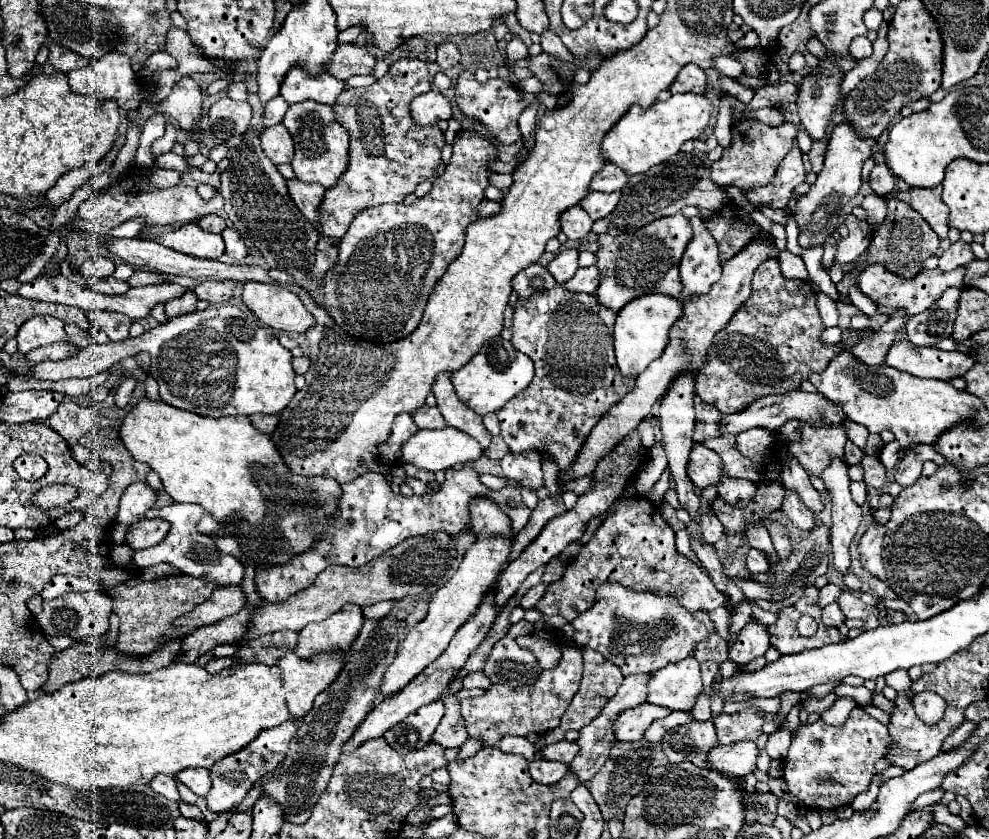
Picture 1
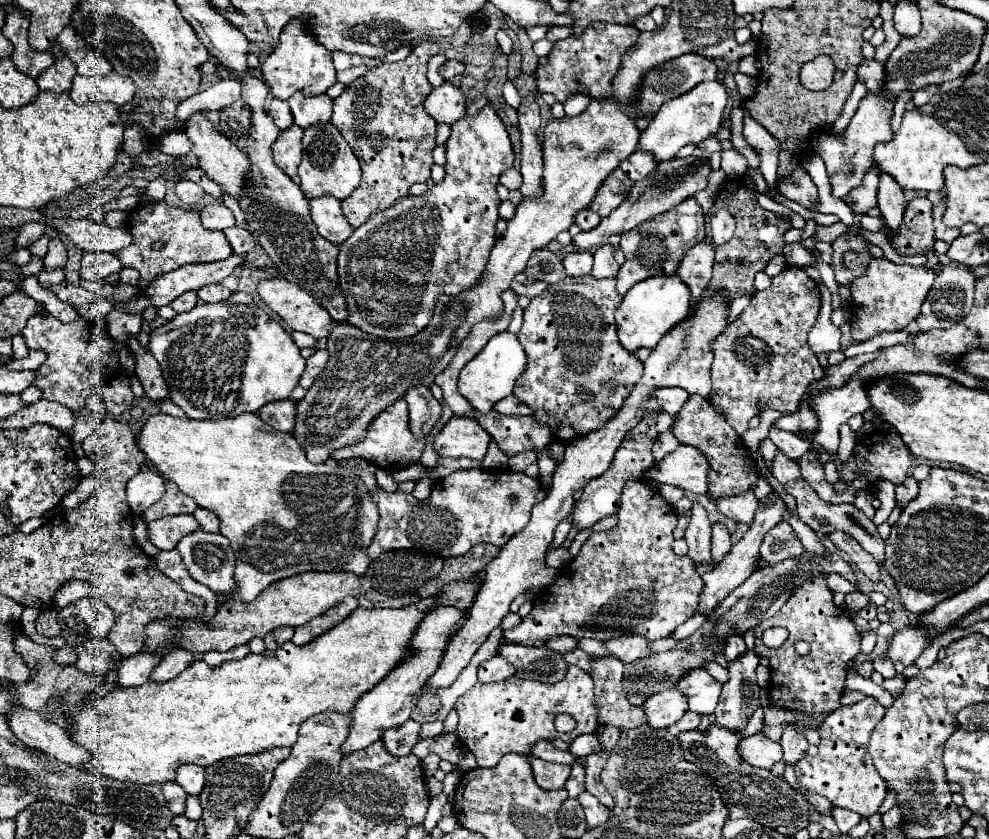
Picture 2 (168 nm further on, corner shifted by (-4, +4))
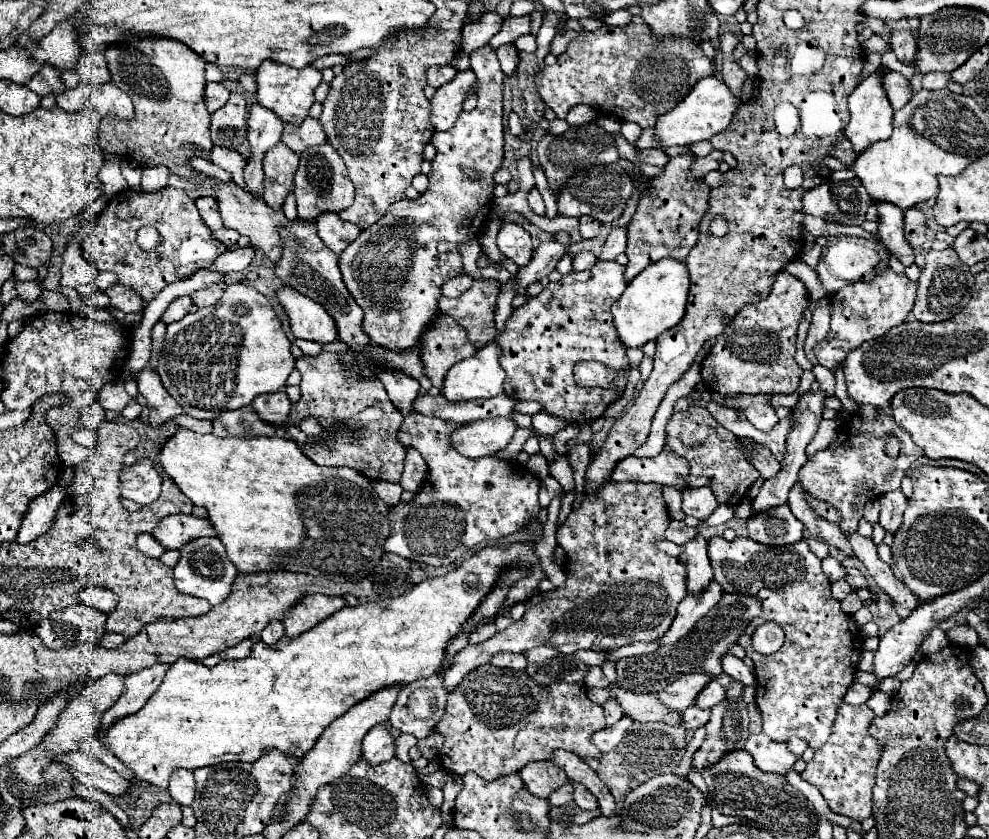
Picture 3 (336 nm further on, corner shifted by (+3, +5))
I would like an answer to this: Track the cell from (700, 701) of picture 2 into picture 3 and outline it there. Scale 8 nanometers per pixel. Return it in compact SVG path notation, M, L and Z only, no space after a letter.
M711 681L697 697L697 707L703 707L703 709L709 709L709 707L715 707L719 705L721 701L725 699L725 689L721 687L719 681Z

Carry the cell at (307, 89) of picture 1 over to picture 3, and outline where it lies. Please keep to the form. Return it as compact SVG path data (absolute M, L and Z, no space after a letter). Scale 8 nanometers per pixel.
M307 117L297 129L295 127L285 127L281 141L295 153L303 153L307 147L315 147L325 143L323 127L317 119Z

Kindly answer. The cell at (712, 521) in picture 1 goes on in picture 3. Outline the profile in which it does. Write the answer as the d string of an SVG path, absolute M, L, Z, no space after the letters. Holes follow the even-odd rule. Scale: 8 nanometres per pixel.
M713 537L709 541L709 559L715 571L715 581L723 587L725 593L749 593L757 597L763 607L763 613L739 637L739 645L755 663L755 701L763 717L763 733L775 741L789 741L797 735L803 737L813 749L823 747L827 737L831 735L839 703L855 679L857 663L861 659L863 649L859 641L859 625L853 621L851 615L841 611L839 601L831 595L831 581L821 569L821 559L809 549L805 539L791 545L769 547L749 537L737 537L735 541ZM765 621L775 621L785 633L783 647L773 655L759 655L751 647L751 635L755 627Z

